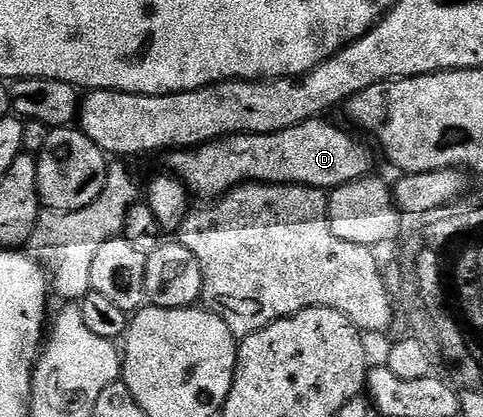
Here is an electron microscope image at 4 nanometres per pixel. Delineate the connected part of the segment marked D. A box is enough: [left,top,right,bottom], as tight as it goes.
[167,118,373,200]

